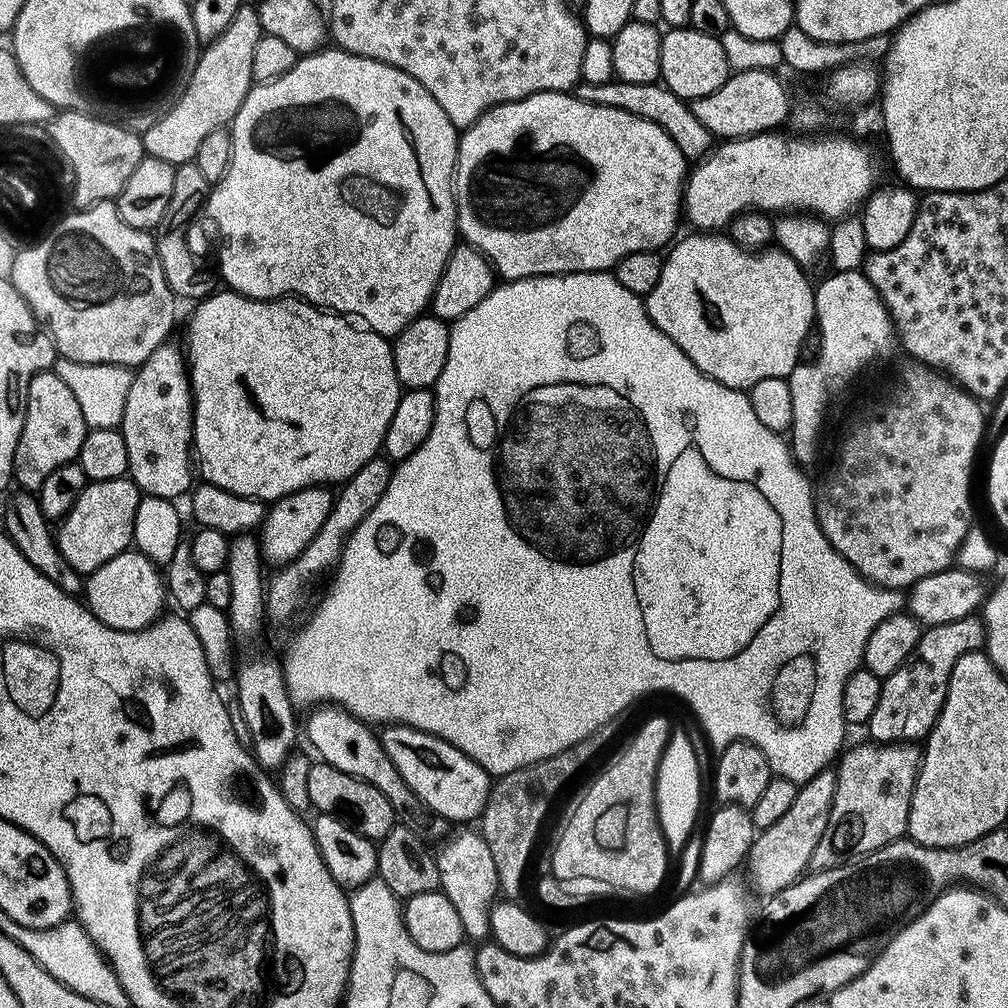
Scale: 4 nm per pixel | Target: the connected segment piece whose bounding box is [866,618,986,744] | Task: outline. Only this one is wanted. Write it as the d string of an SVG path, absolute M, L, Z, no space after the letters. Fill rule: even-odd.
M976 618L954 621L940 626L938 630L925 631L908 660L902 662L898 670L883 677L878 707L874 714L870 714L866 725L866 731L872 735L869 737L878 744L923 741L936 724L946 702L954 662L958 662L963 652L975 652L983 649L985 644L984 625Z

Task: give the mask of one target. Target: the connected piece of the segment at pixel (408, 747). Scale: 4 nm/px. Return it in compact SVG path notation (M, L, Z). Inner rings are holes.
M408 724L385 727L379 733L379 738L390 762L394 762L394 770L402 774L402 782L410 786L421 805L425 804L430 811L436 812L432 814L445 822L472 822L483 813L493 781L488 771L466 754L462 754L462 750L450 746L450 742L434 734L412 728Z

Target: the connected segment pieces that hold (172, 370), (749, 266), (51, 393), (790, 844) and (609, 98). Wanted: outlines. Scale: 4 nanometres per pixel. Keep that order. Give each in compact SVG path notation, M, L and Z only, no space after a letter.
M165 342L158 346L158 350L154 350L154 354L150 354L150 358L146 358L144 364L139 365L135 369L132 377L132 385L130 386L130 394L126 394L126 410L122 414L122 422L119 426L120 433L124 436L126 442L126 454L128 455L128 476L141 490L145 496L157 496L158 498L166 498L167 500L176 502L179 501L179 496L189 491L193 487L194 479L192 480L192 472L194 476L194 468L188 465L188 456L193 455L194 445L192 443L192 382L188 378L188 366L186 356L183 351L180 352L172 345L172 342Z
M700 230L692 235L696 236L677 239L667 249L661 277L647 294L646 307L654 326L673 340L702 374L727 388L747 390L762 378L788 377L801 363L800 347L816 318L816 294L813 281L808 281L809 273L778 246L749 250L735 244L727 234Z
M55 370L36 373L28 387L26 422L22 426L22 438L18 438L18 450L14 450L14 470L12 475L21 489L39 493L42 482L58 466L73 463L82 450L89 426L82 418L82 410L74 393L67 388L66 382L58 378Z
M835 767L823 768L821 772L814 774L814 778L799 785L798 798L794 798L794 806L790 806L790 811L780 821L774 822L774 826L763 829L755 837L747 855L746 869L748 868L749 876L747 879L750 884L752 879L752 884L761 892L761 897L767 898L781 892L809 871L818 842L822 834L826 834L835 789Z
M615 78L602 86L581 82L576 85L574 95L582 102L626 110L638 118L646 118L650 122L654 122L654 126L662 126L662 130L666 130L666 134L670 134L670 138L674 138L678 150L682 150L685 161L699 161L707 156L714 147L714 138L710 134L710 130L706 130L706 126L702 126L702 122L698 122L698 118L694 118L691 103L671 92L663 82L655 84L650 82L622 82Z

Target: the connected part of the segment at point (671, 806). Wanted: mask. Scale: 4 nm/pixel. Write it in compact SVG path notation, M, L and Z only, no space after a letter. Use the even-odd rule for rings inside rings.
M673 727L663 756L659 760L655 780L656 816L659 818L660 831L669 853L679 853L695 829L693 826L700 806L700 772L702 766L694 754L693 743L690 742L687 729Z

